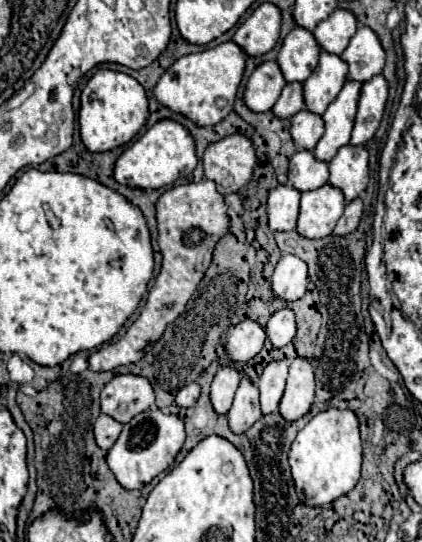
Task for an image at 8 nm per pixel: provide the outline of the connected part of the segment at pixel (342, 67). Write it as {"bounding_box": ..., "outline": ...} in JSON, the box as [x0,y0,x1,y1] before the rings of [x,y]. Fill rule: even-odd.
{"bounding_box":[303,51,347,115],"outline":[[[323,51],[319,57],[319,65],[303,83],[307,109],[323,115],[327,105],[339,95],[339,89],[345,85],[345,81],[347,81],[347,63],[339,55]]]}

